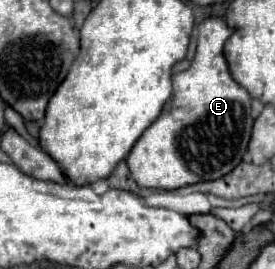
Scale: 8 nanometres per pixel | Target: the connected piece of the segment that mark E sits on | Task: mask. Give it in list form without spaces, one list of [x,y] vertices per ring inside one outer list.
[[[207,18],[197,26],[197,54],[191,66],[173,74],[171,100],[125,160],[139,186],[177,190],[189,184],[223,178],[243,160],[253,116],[251,96],[231,78],[223,56],[223,44],[231,32],[233,30],[221,18]]]

